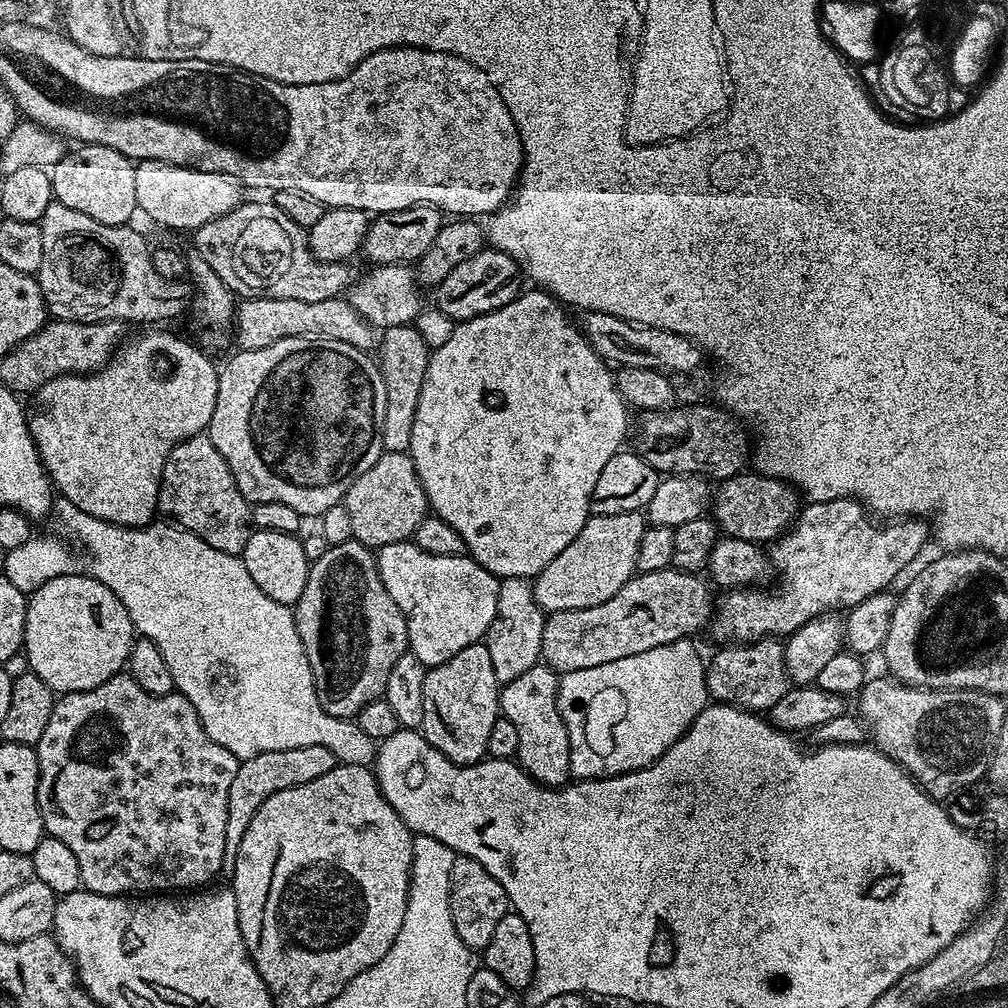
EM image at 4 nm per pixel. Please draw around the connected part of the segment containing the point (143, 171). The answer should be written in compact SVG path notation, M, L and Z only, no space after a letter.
M142 160L136 164L136 207L141 213L145 212L156 224L164 228L201 228L206 222L218 218L222 214L230 214L242 202L241 185L225 172L203 172L193 168L174 166L161 160Z

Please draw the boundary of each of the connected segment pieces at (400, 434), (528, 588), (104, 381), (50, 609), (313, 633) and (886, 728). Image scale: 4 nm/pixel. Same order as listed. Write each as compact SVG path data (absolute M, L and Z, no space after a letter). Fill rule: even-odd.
M412 324L383 329L378 340L378 363L386 382L386 422L382 422L382 442L386 452L407 452L410 430L414 430L414 410L418 410L418 394L426 378L430 350L422 342L422 334Z
M503 578L500 580L498 594L498 610L490 627L486 643L490 650L490 662L494 665L494 678L498 678L501 686L514 682L526 670L541 663L542 630L546 614L538 606L532 596L532 585L522 578Z
M144 330L141 336L125 339L117 348L115 354L108 359L104 367L96 372L77 374L74 376L59 376L42 387L37 388L31 397L32 405L29 403L26 408L28 417L28 429L32 435L33 442L40 455L40 461L44 469L48 471L49 481L57 493L63 499L74 502L78 510L90 514L107 524L117 524L127 528L143 528L145 524L153 523L160 507L160 479L162 470L166 466L166 458L178 442L182 442L191 436L201 435L207 429L210 418L214 414L214 402L218 402L218 378L220 373L217 365L212 365L212 360L200 348L195 348L188 340L175 336L172 332L156 332L160 330Z
M69 574L50 578L50 582L38 586L38 590L28 596L22 652L28 655L27 667L30 671L42 678L53 693L94 690L94 686L102 686L102 682L121 675L130 658L133 643L134 629L130 614L126 614L126 606L118 602L114 590L102 586L102 582L98 582L94 576Z
M350 539L323 549L320 557L311 561L306 578L306 590L294 606L298 638L306 650L318 702L326 714L354 718L370 702L381 699L386 690L386 678L394 670L394 662L408 652L408 631L402 610L390 598L378 574L376 553L357 540Z
M869 679L858 693L860 699L860 709L858 715L865 724L868 725L871 743L882 754L886 754L895 764L901 764L908 771L912 779L932 797L933 800L941 802L961 792L964 788L969 788L971 784L983 781L986 773L992 767L992 755L998 746L998 734L1002 734L1002 718L1006 714L1004 708L1005 701L1001 697L993 696L990 692L979 692L973 688L912 688L909 684L901 684L895 679L872 680Z

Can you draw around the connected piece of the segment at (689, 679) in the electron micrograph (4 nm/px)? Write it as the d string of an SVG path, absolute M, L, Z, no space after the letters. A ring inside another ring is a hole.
M685 638L666 646L654 646L654 650L645 650L643 654L630 654L630 658L618 658L618 662L602 662L602 666L590 666L590 670L574 670L560 676L558 710L562 714L562 722L570 738L570 766L572 776L576 780L605 780L611 776L621 776L624 772L637 772L638 769L650 766L655 760L662 758L662 754L666 754L666 750L670 750L670 746L674 746L674 742L680 740L684 731L698 718L700 711L707 708L710 703L704 673L706 660L696 653L696 648L692 644L695 643Z

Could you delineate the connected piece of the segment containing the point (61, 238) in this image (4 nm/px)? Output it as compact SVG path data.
M53 202L50 206L46 206L46 214L42 214L39 222L42 230L42 266L38 273L40 289L45 300L53 309L65 308L65 313L71 314L76 318L91 318L94 320L119 320L132 324L144 324L140 326L156 326L159 320L172 320L180 311L187 309L190 304L190 288L184 280L164 280L158 270L154 270L154 262L152 261L152 248L150 244L144 241L144 236L140 232L135 232L132 226L106 226L102 222L94 222L94 218L82 214L78 210L70 210L70 206L62 206Z

